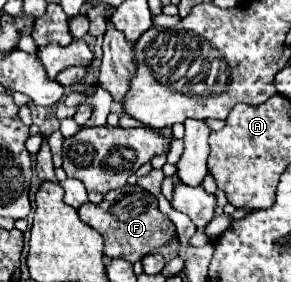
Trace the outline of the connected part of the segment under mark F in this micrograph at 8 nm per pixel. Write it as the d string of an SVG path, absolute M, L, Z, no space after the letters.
M127 184L119 190L111 190L99 204L83 204L77 212L83 222L87 222L103 236L105 256L109 258L125 258L129 262L137 262L175 236L175 226L157 208L157 198L141 186Z

